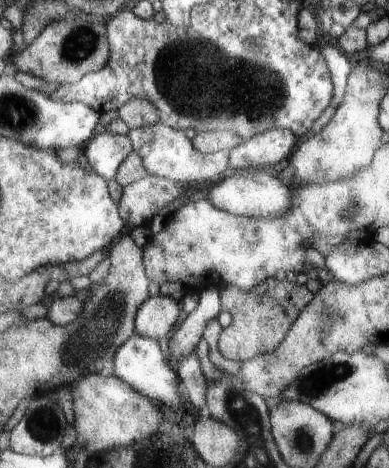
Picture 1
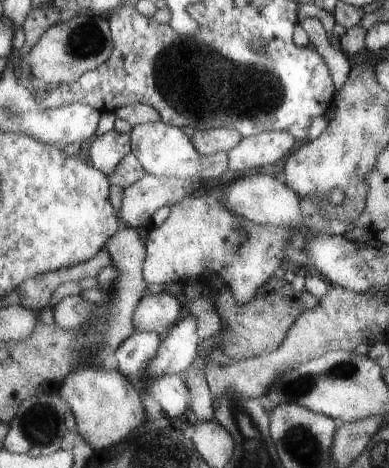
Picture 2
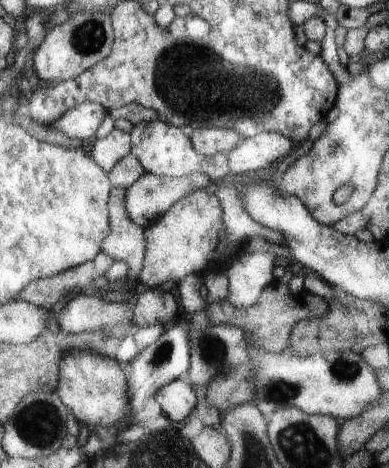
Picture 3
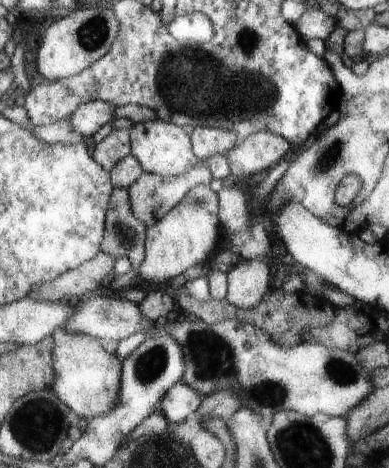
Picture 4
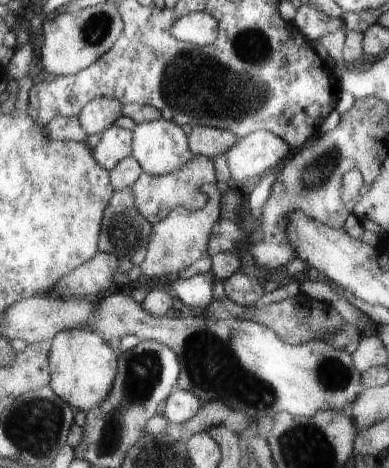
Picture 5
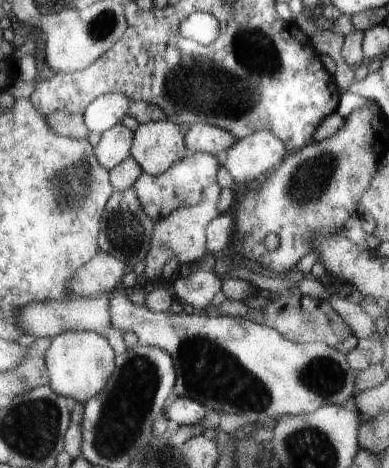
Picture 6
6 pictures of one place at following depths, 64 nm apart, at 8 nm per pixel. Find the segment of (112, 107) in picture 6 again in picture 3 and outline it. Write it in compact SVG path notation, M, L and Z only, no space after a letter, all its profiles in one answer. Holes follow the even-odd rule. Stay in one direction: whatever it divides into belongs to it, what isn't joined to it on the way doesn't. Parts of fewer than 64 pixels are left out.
M87 102L83 106L77 106L75 110L69 110L69 114L65 114L65 118L57 122L57 126L73 138L87 140L97 134L107 116L111 116L107 106L103 106L101 102Z

